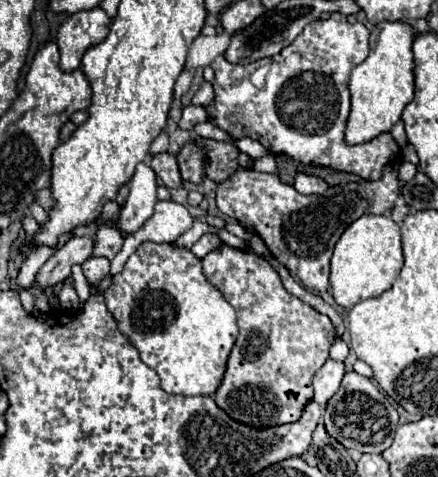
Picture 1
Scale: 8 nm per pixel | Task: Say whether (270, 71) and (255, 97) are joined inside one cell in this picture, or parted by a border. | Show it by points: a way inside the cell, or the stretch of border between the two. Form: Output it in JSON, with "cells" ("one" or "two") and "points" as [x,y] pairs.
{"cells":"one","points":[[266,98]]}

